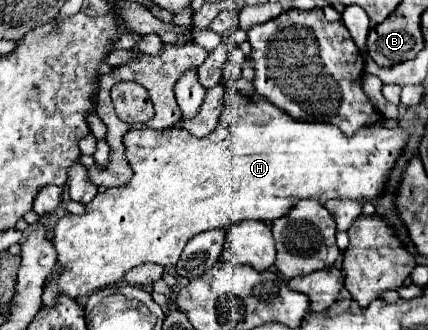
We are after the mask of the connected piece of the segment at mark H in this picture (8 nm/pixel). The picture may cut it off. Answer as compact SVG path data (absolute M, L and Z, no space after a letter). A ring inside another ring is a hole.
M230 78L224 86L224 110L220 122L214 132L204 138L196 138L178 126L168 130L128 130L124 134L126 160L134 174L124 186L114 186L108 188L108 192L96 194L84 214L64 214L58 220L52 244L58 252L58 262L64 264L64 272L46 286L42 296L44 304L52 304L56 292L64 292L72 298L88 296L104 286L120 282L122 276L138 264L156 262L164 268L174 266L184 244L198 232L228 228L228 224L242 220L272 222L286 216L296 202L304 198L320 202L332 198L380 198L388 176L410 138L406 128L386 128L380 124L364 126L354 136L346 136L334 124L302 122L280 112L278 106L270 104L254 90L254 84L244 78Z

